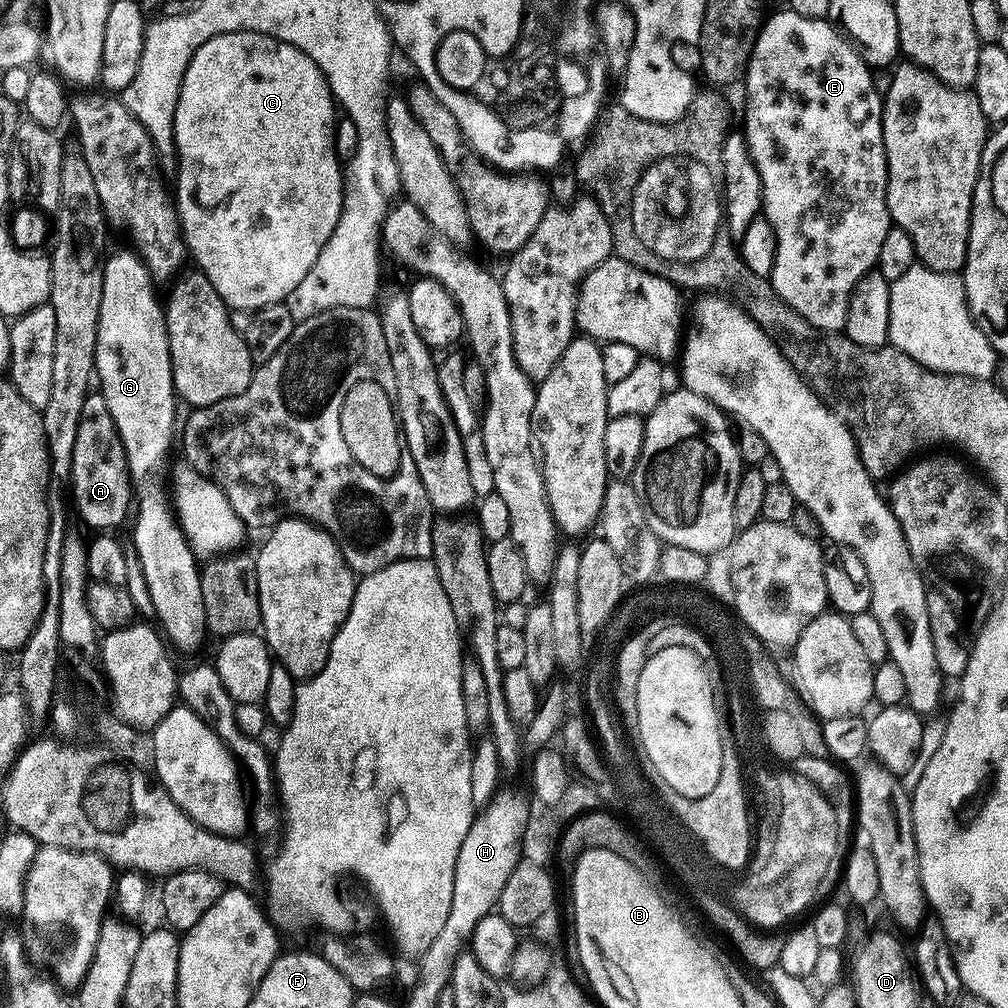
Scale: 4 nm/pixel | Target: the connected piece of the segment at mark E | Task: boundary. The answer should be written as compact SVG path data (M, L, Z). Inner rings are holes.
M791 10L776 12L763 21L760 33L756 36L756 44L752 47L752 57L748 60L746 75L742 85L748 91L748 101L744 104L744 125L742 131L748 142L750 158L758 170L758 178L762 186L764 202L762 215L768 219L770 226L774 226L776 235L776 257L774 270L770 281L782 302L790 307L812 325L813 329L824 331L824 334L843 333L850 294L854 286L867 272L877 267L882 250L882 241L885 240L889 228L893 227L892 217L888 214L888 163L884 149L884 131L882 130L882 114L884 101L881 89L876 89L872 81L873 69L869 68L861 58L860 53L840 35L839 31L827 19L815 20L802 18L802 14Z

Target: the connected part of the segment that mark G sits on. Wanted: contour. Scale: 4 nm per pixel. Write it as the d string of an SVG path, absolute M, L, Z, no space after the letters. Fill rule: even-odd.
M127 250L128 252L116 252L107 257L104 262L104 281L102 282L102 306L98 310L98 338L96 339L96 371L95 379L98 381L98 392L106 398L106 408L110 410L110 416L114 418L114 424L120 435L122 446L128 455L128 475L133 481L138 484L138 499L134 504L134 520L136 516L136 525L132 528L132 544L136 547L135 559L140 565L142 574L146 578L146 586L150 590L150 600L152 609L155 615L160 615L160 622L163 633L173 645L177 644L180 648L196 648L203 642L206 637L206 625L204 623L204 603L202 602L202 582L200 581L201 565L198 563L198 557L192 551L188 544L188 539L184 537L184 532L180 528L179 522L176 521L175 511L170 503L169 495L160 486L159 482L152 480L164 468L164 459L168 456L168 451L172 448L172 431L177 431L176 412L178 407L178 397L176 395L176 387L172 381L172 359L170 358L170 346L168 345L168 322L166 319L165 309L162 307L162 300L156 297L157 285L154 283L152 273L144 264L144 259L141 258L139 252L135 250Z

